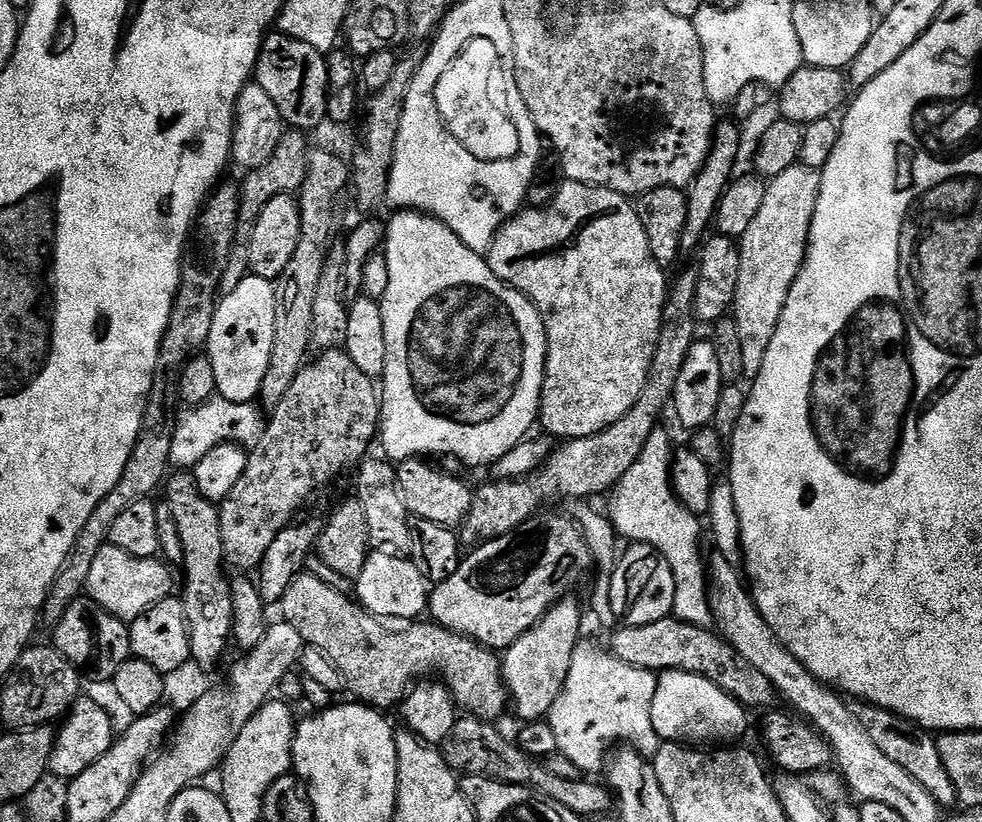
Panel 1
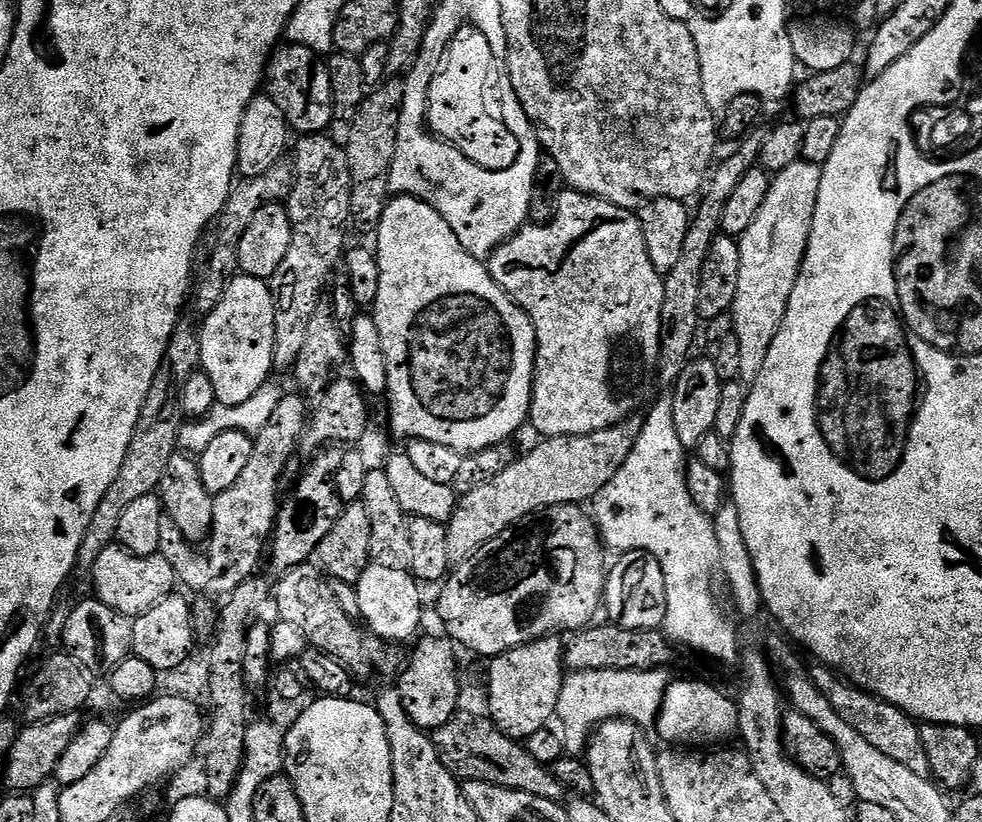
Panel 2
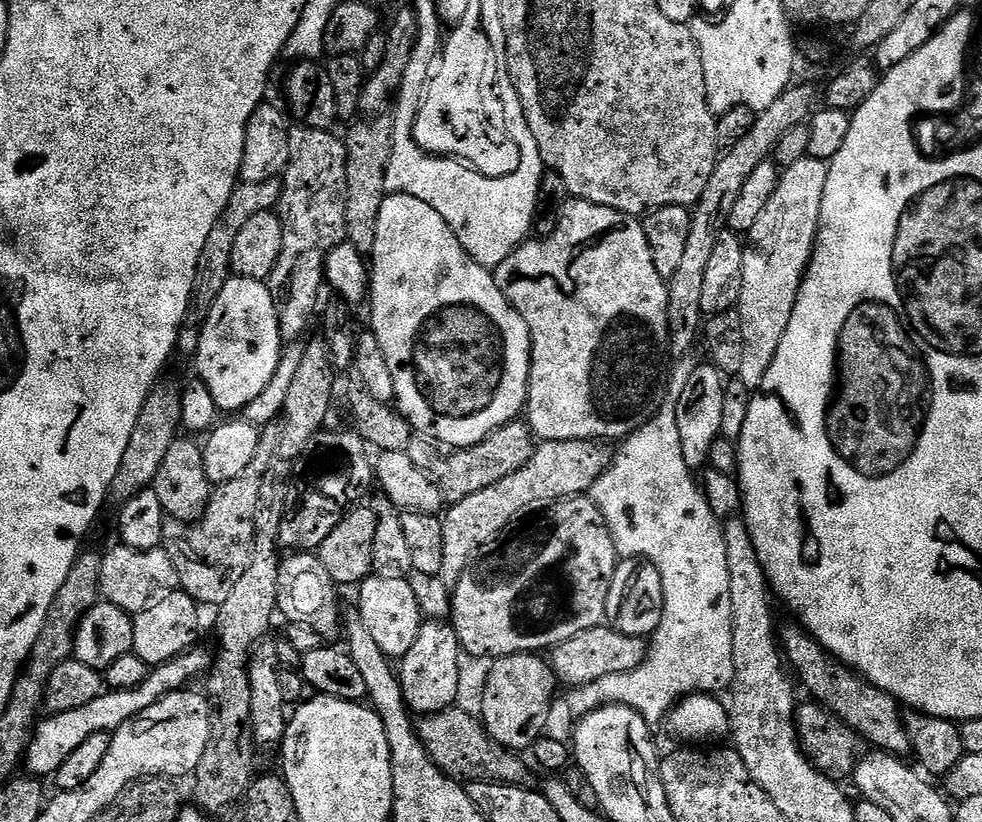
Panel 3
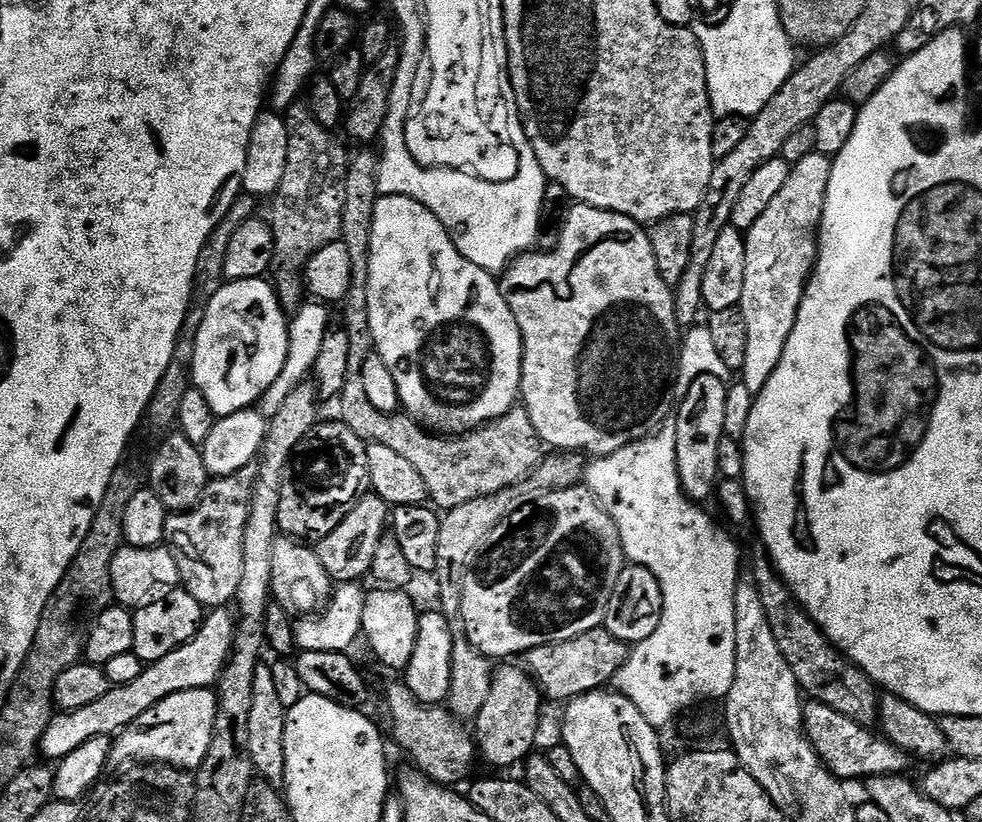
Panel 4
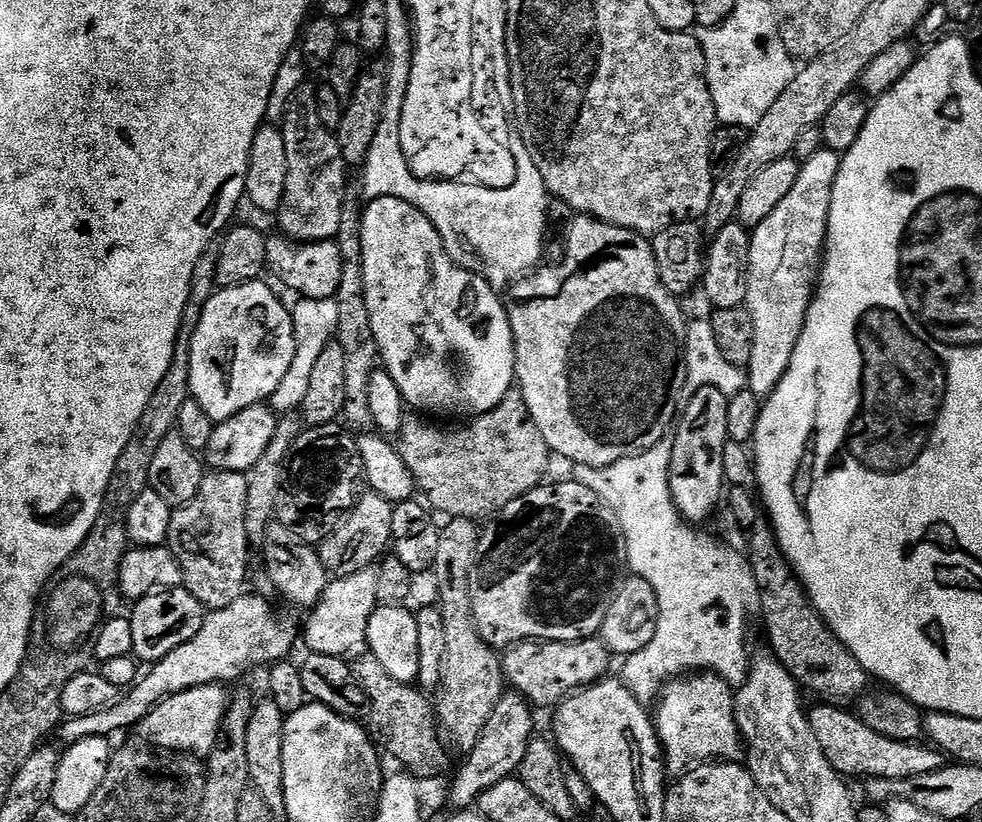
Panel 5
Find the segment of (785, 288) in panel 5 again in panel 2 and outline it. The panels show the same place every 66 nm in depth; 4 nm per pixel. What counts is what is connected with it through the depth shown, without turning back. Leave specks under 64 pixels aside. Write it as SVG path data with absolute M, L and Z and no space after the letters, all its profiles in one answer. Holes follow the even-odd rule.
M803 158L786 166L786 170L775 173L770 194L766 194L766 202L762 202L762 210L758 210L758 218L754 218L750 230L738 237L742 270L738 270L738 294L734 294L730 315L738 330L741 381L751 382L758 378L758 374L762 374L766 354L770 354L770 345L782 326L794 282L800 276L800 267L808 252L808 239L821 182L821 165L811 164Z

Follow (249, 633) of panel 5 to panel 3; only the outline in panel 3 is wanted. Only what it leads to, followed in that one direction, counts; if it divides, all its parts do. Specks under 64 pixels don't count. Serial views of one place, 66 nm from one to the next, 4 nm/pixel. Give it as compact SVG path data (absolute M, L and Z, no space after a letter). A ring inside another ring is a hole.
M193 646L188 651L167 660L165 664L157 664L149 671L146 679L133 688L118 688L101 692L94 702L86 702L86 706L77 706L74 710L53 712L45 715L37 723L36 731L32 733L32 740L28 743L28 750L22 757L23 767L29 768L31 775L36 778L55 777L56 771L86 742L93 734L117 732L123 724L130 722L142 714L142 710L150 710L154 702L166 698L172 692L178 692L189 687L191 680L196 680L205 675L212 667L213 653L207 652L201 646Z

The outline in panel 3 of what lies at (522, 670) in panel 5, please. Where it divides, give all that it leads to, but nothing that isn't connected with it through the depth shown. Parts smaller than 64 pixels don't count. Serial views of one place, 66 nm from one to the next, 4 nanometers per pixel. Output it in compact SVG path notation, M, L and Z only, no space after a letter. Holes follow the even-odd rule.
M600 625L576 635L566 642L556 645L550 654L552 670L557 681L569 689L589 685L599 678L609 677L610 674L629 673L647 660L649 643L645 637L624 635L615 628Z

